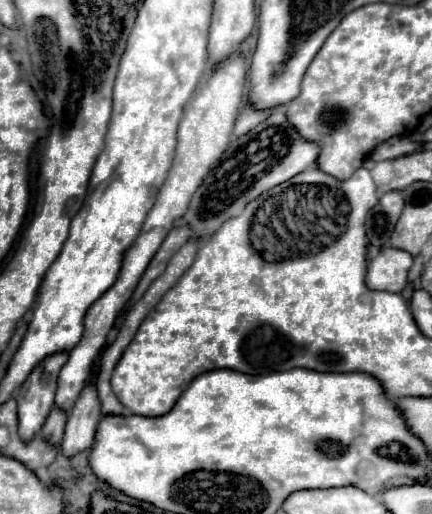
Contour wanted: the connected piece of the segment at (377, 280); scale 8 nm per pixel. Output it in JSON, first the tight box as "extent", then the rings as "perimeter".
{"extent":[367,248,413,292],"perimeter":[[[383,248],[377,258],[369,262],[367,268],[367,286],[371,290],[401,292],[407,284],[407,272],[413,264],[413,256],[405,250]]]}

